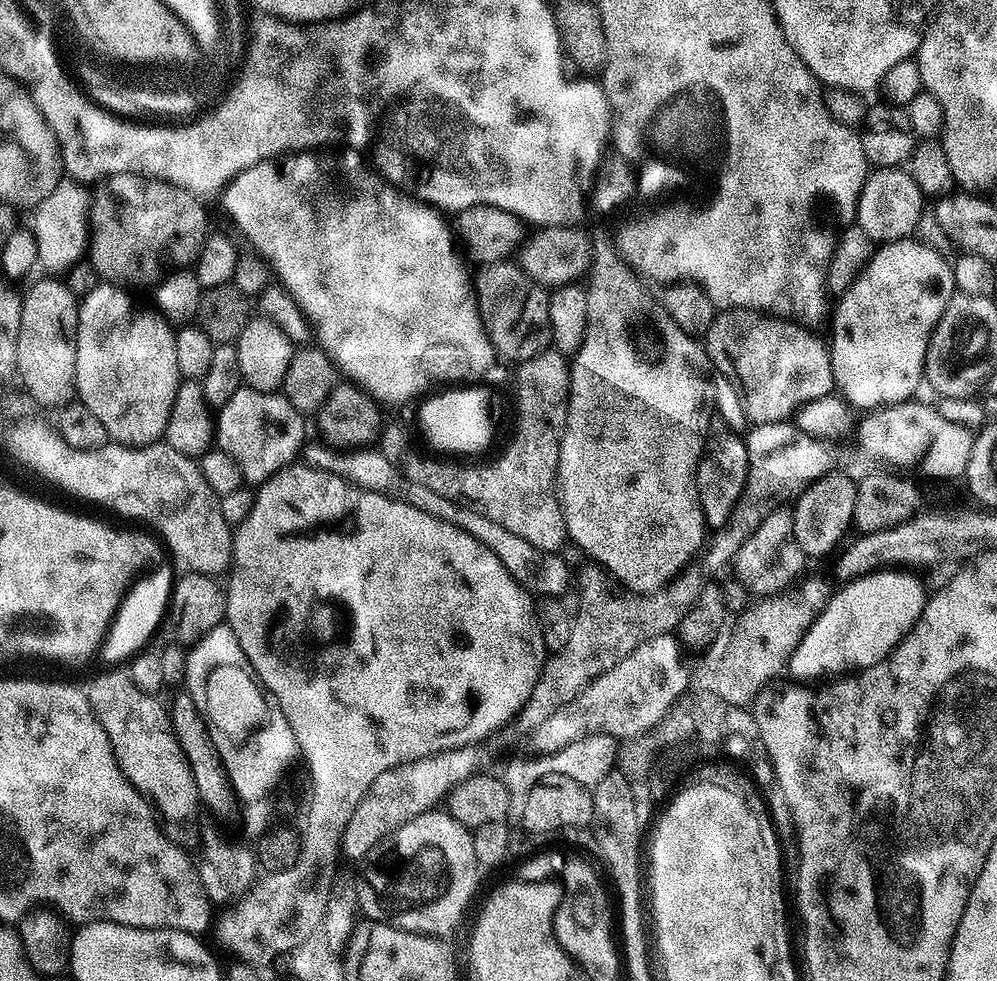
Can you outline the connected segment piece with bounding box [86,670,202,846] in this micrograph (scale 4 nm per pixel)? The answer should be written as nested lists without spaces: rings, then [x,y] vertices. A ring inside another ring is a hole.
[[[104,671],[108,672],[94,677],[89,684],[86,684],[86,691],[90,706],[102,726],[102,730],[106,730],[106,738],[110,738],[114,758],[129,782],[148,799],[148,803],[158,813],[166,835],[178,845],[189,846],[188,844],[192,843],[195,845],[202,831],[200,808],[196,805],[198,802],[196,783],[194,782],[194,774],[190,770],[190,762],[186,762],[186,754],[182,754],[182,746],[178,746],[178,738],[174,738],[174,730],[168,717],[165,701],[160,701],[159,695],[134,686],[132,677],[127,671]]]

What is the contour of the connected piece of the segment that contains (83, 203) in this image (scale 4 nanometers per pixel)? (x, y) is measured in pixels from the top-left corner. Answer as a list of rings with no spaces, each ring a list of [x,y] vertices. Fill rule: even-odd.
[[[62,178],[58,184],[38,204],[33,211],[32,230],[37,241],[38,264],[60,274],[81,259],[87,251],[90,229],[88,227],[88,209],[91,207],[89,191],[85,185],[70,178]]]

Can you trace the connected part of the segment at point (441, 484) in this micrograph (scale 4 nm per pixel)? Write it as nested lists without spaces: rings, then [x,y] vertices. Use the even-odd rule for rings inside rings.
[[[545,350],[534,358],[519,361],[516,372],[516,433],[504,448],[504,456],[489,464],[455,464],[452,458],[419,456],[408,449],[404,432],[392,424],[378,436],[378,451],[410,482],[427,486],[434,494],[450,498],[463,508],[474,510],[490,522],[518,534],[543,552],[556,552],[566,544],[564,515],[560,509],[556,471],[560,443],[568,417],[568,391],[572,381],[569,361],[558,351]]]

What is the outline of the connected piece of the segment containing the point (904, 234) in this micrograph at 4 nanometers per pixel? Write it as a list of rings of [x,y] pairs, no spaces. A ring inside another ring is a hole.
[[[873,167],[860,190],[854,222],[862,230],[866,230],[866,234],[873,242],[906,240],[915,233],[918,220],[926,213],[924,201],[925,193],[903,167]]]

